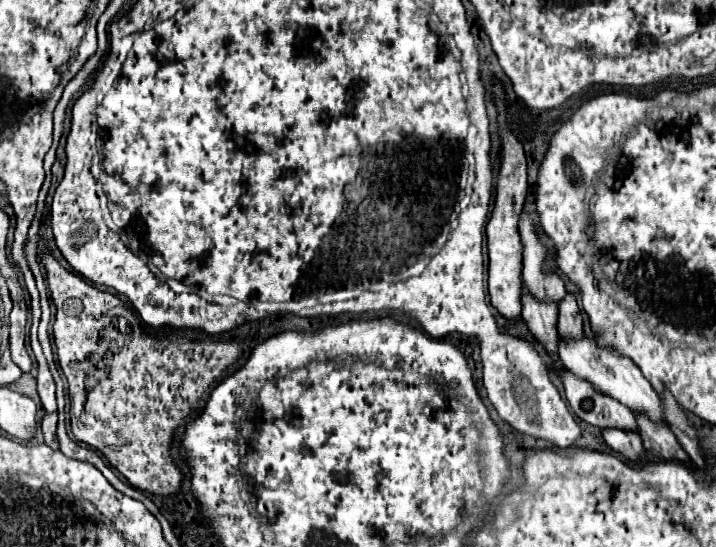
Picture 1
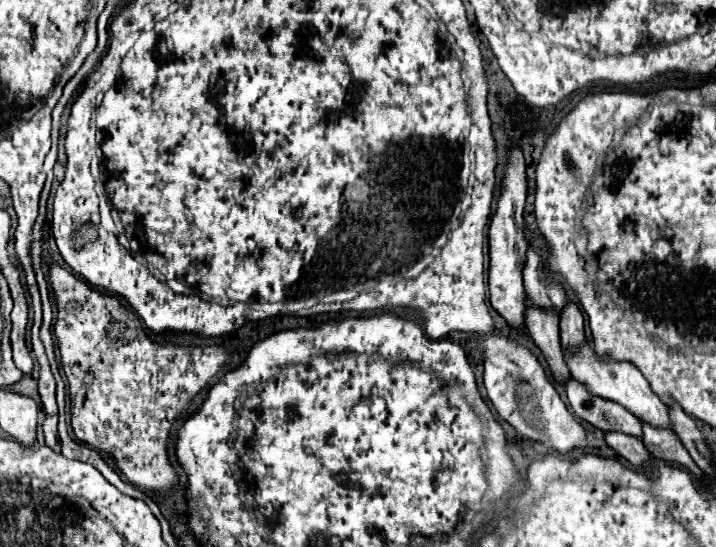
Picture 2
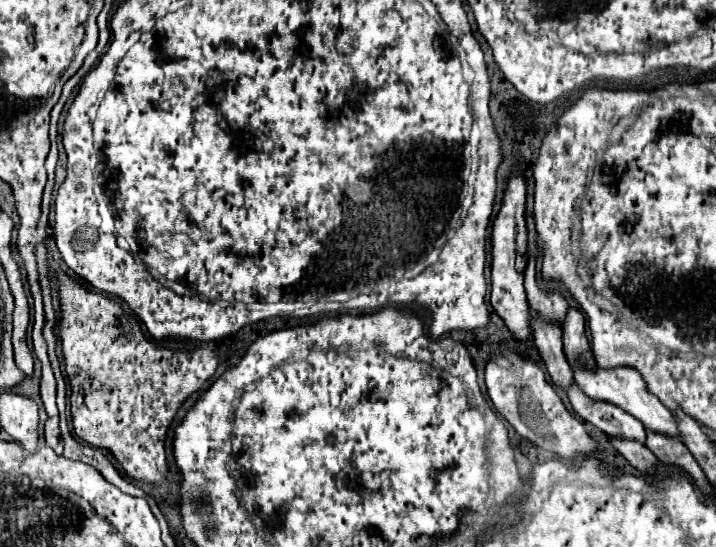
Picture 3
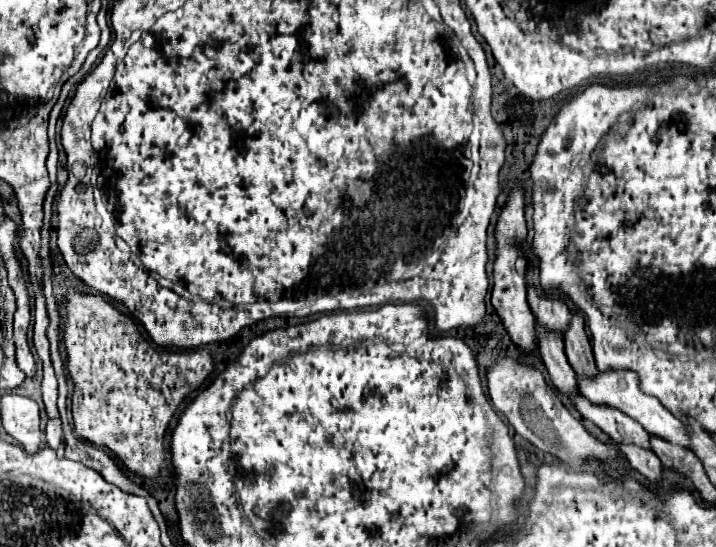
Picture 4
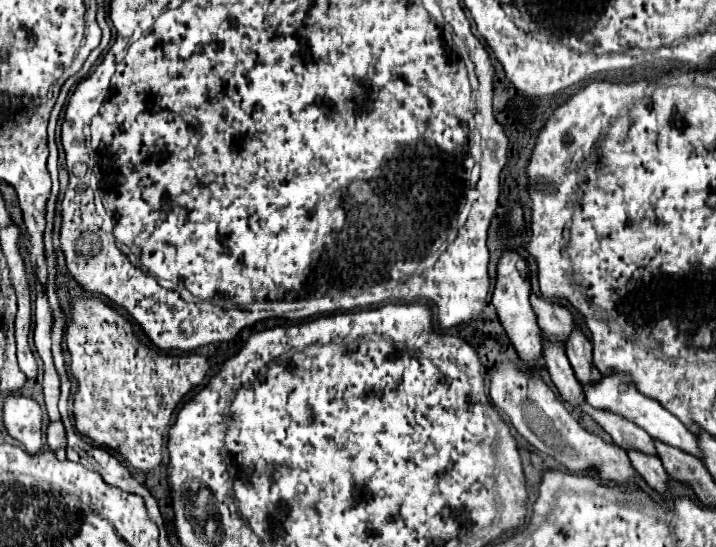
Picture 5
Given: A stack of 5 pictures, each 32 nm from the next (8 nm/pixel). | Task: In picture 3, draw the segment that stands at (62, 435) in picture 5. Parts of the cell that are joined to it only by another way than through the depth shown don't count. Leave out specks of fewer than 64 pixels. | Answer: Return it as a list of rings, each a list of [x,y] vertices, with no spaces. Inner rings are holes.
[[[48,418],[44,424],[44,438],[46,444],[60,456],[62,454],[62,440],[60,440],[60,428],[58,428],[58,418]]]

